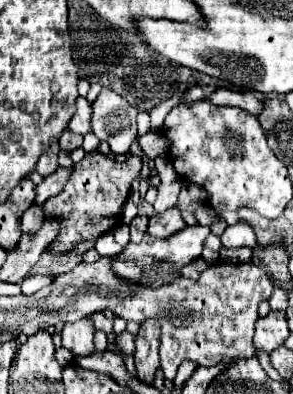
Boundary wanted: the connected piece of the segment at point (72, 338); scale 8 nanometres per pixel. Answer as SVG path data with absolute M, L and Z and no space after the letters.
M83 317L75 323L67 323L61 331L63 337L63 347L73 353L73 357L83 357L83 355L93 355L95 345L93 345L93 321L91 317Z

